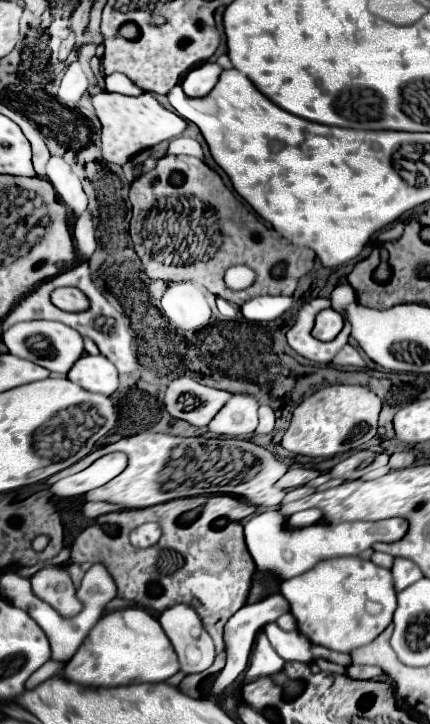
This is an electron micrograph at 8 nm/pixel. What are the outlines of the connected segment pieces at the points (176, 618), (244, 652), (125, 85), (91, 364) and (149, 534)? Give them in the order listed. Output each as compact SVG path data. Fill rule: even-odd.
M174 605L160 615L160 625L178 653L184 675L200 673L214 663L214 643L196 611L188 605Z
M274 593L274 595L268 595L264 601L260 603L254 603L254 605L244 605L242 609L238 609L226 623L224 627L224 643L226 643L226 653L228 653L228 661L226 661L226 667L220 671L212 688L219 688L221 695L224 694L226 688L246 669L248 665L248 657L250 657L250 649L254 645L254 639L256 635L260 633L260 629L264 627L264 623L270 623L270 621L276 621L280 615L288 613L290 609L290 603L280 595L280 593Z
M114 73L106 77L106 91L112 93L122 93L122 95L140 95L142 89L138 89L134 83L130 83L130 79L122 73Z
M82 355L70 369L68 379L92 393L112 395L118 389L118 371L104 355Z
M144 523L144 525L140 525L140 527L136 527L136 529L132 531L130 543L132 543L136 549L148 549L148 547L156 545L160 537L162 537L162 531L158 529L158 525L154 525L154 523Z

